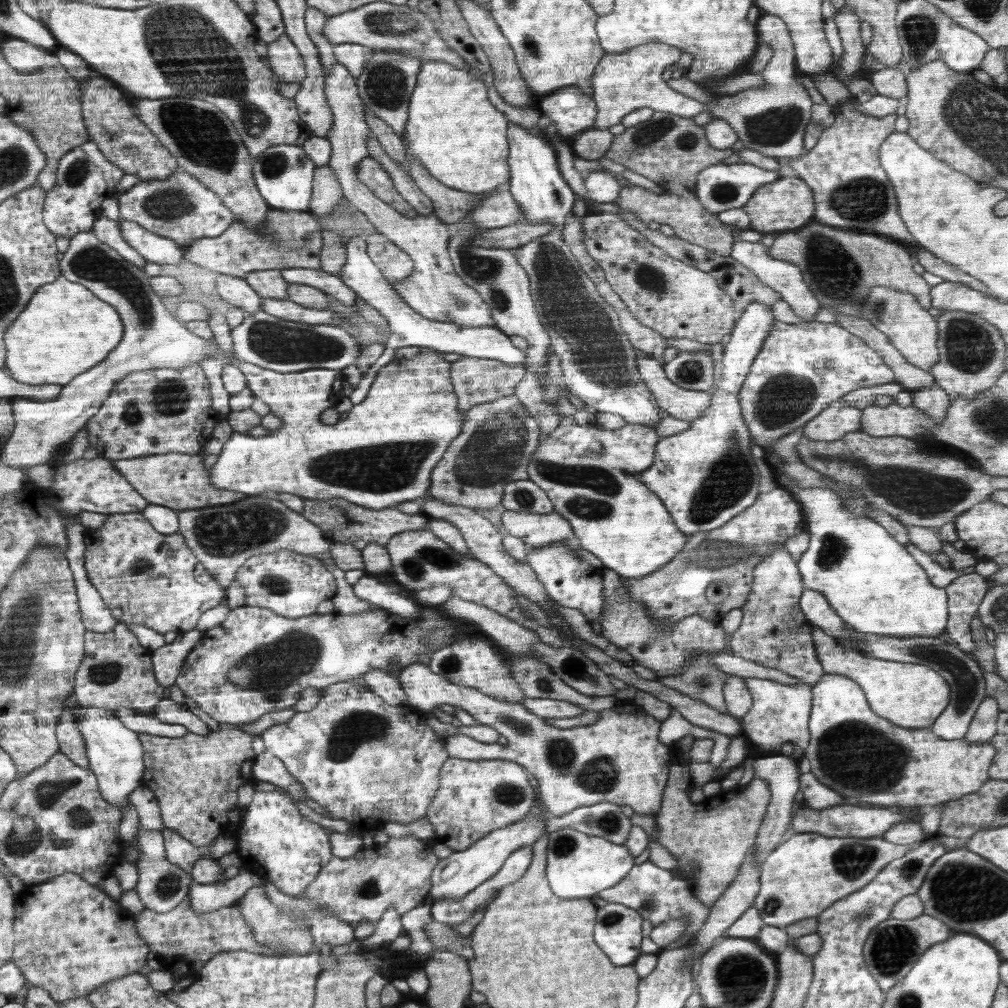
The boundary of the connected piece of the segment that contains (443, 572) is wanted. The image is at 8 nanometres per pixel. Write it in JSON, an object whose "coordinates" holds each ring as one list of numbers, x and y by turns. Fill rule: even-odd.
{"coordinates":[[428,528,420,530,408,530,392,537,386,546,391,558,391,577,402,586,415,591,426,589,441,584,447,584,453,588,454,597,465,601,486,606,513,620,516,624,532,629,542,642,553,647,564,646,564,640,558,632,538,624,534,619,526,618,521,613,518,601,515,599,511,588,494,571,478,559,473,559,468,553,456,552,449,544,442,542,434,536]]}

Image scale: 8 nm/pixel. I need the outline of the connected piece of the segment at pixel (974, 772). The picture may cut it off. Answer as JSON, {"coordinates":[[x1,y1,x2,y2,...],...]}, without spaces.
{"coordinates":[[826,674,822,675,820,681,812,688,812,709,810,712,810,719,808,720,809,728,809,746,805,750,805,756,808,762,811,764,810,772,814,774,816,780,829,786,832,790,835,790,838,794,841,794,847,802,851,802,853,805,859,804,877,804,877,806,920,806,926,807,928,805,934,806,940,803,946,803,959,799,965,794,973,793,977,791,988,779,990,779,989,768,992,764,994,756,996,756,996,750,994,746,990,746,990,743,968,743,964,738,957,740,943,740,936,736,929,728,921,729,909,729,906,727,896,726,881,718,878,714,874,714,870,710,870,706,866,701,864,692,858,684,850,678,840,676,839,674]]}

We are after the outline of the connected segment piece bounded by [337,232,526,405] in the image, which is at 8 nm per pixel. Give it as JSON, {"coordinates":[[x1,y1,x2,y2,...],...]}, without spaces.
{"coordinates":[[356,233,345,240,345,264,342,272,337,276,346,286,349,286,360,298,363,298,370,306,373,306,388,322,388,336,383,340,386,350,378,357,376,362,368,368,362,376,358,387,348,396,350,402,355,405,362,402,376,378,378,371,395,358,396,349,402,347,419,347,434,349,438,352,455,352,461,355,498,359,506,364,518,364,524,366,526,353,515,348,510,338,502,333,498,327,462,327,452,323,438,322,424,318,418,311,412,310,402,297,382,277,380,270,373,264,367,254,367,238,363,233]]}

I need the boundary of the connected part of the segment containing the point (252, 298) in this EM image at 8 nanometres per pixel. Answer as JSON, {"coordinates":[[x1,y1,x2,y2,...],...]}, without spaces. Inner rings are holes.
{"coordinates":[[220,276,216,284,218,284,218,294,222,296,222,300,228,300,230,304,250,314,256,314,262,310,263,298,246,280,232,278,232,276]]}

